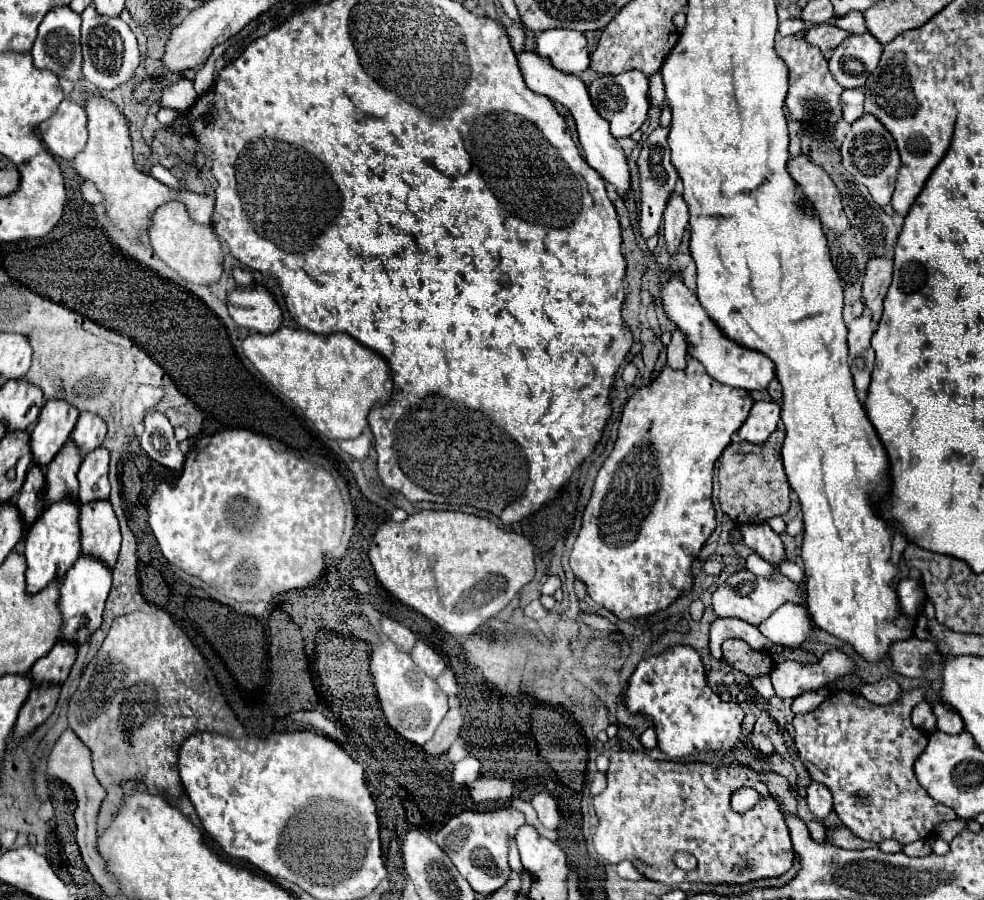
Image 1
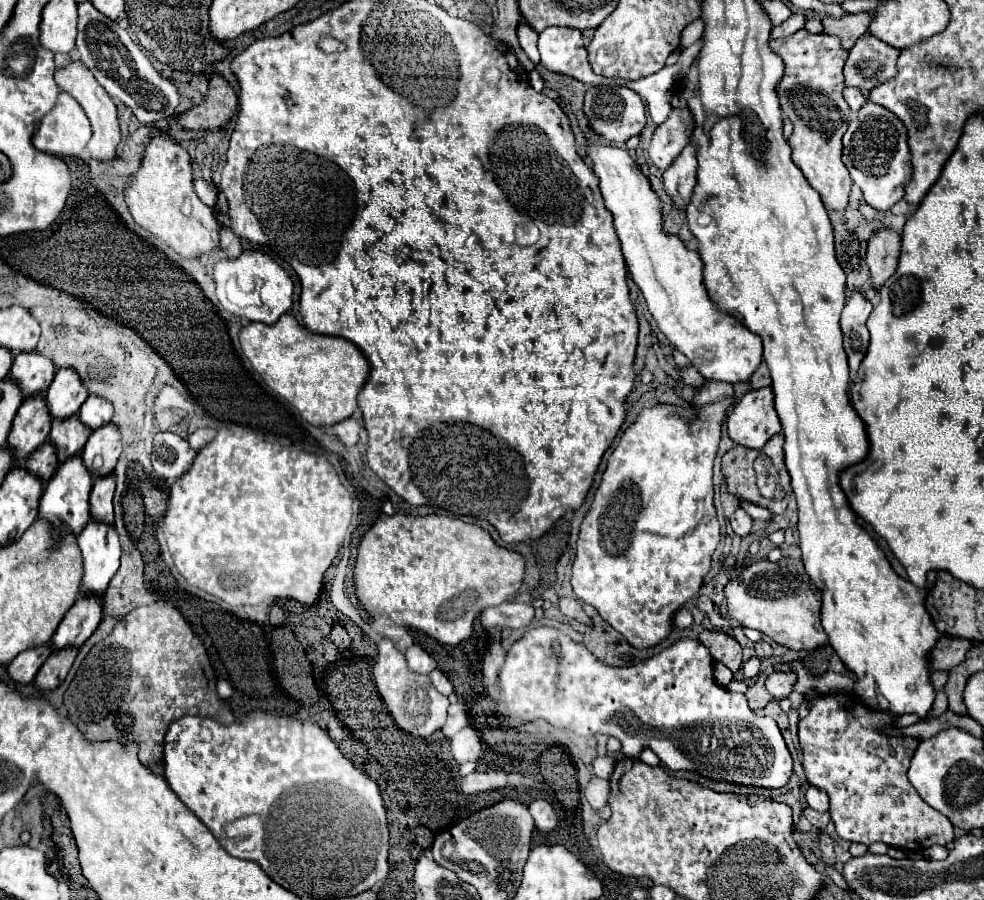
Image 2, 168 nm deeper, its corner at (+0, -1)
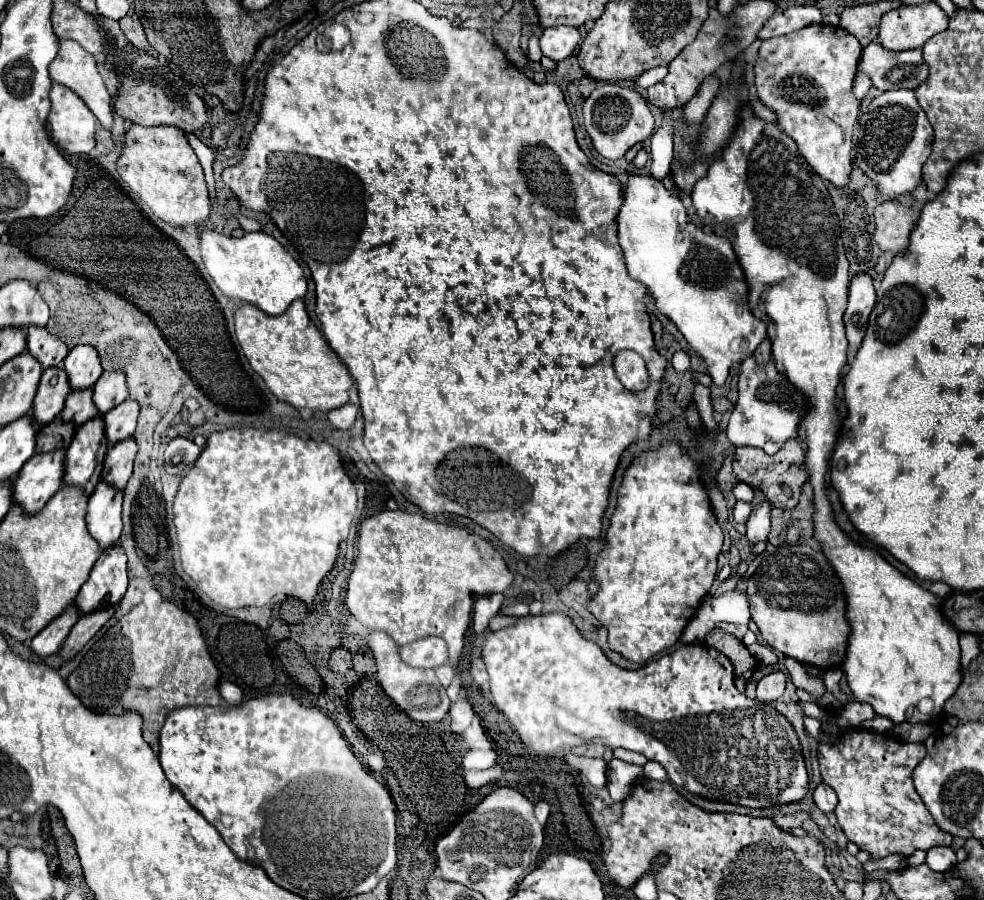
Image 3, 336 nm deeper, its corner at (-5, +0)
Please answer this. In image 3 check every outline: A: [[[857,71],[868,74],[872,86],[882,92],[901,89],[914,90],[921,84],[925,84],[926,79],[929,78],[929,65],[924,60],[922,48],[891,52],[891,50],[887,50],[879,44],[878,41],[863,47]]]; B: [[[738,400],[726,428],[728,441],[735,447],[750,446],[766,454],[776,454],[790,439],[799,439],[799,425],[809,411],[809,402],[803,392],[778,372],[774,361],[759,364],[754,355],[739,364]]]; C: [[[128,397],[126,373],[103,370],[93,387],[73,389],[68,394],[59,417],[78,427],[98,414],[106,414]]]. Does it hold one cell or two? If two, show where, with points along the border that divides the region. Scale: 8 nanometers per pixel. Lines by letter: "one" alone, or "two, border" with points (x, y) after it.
A: one
B: one
C: two, border (93, 387), (92, 400), (99, 413)

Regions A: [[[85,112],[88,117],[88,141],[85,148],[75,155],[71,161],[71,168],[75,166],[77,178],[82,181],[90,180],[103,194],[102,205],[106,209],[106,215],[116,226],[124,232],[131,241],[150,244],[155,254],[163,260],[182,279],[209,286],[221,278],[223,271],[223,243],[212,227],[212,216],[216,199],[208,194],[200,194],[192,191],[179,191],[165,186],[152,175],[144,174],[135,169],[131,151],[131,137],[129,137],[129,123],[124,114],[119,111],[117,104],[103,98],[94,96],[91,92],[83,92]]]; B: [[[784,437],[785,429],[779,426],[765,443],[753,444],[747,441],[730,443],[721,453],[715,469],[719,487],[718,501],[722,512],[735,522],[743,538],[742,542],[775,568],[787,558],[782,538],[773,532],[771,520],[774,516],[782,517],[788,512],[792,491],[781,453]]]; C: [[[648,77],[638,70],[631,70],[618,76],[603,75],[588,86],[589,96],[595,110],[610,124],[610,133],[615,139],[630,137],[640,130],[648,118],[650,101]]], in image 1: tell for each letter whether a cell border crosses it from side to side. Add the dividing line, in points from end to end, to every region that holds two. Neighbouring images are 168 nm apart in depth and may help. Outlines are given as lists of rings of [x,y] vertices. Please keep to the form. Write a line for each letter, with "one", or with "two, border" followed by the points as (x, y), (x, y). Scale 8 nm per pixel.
A: two, border (211, 225), (193, 219), (179, 200), (170, 200), (162, 203), (149, 217), (147, 241)
B: two, border (770, 522), (753, 523), (736, 525)
C: one

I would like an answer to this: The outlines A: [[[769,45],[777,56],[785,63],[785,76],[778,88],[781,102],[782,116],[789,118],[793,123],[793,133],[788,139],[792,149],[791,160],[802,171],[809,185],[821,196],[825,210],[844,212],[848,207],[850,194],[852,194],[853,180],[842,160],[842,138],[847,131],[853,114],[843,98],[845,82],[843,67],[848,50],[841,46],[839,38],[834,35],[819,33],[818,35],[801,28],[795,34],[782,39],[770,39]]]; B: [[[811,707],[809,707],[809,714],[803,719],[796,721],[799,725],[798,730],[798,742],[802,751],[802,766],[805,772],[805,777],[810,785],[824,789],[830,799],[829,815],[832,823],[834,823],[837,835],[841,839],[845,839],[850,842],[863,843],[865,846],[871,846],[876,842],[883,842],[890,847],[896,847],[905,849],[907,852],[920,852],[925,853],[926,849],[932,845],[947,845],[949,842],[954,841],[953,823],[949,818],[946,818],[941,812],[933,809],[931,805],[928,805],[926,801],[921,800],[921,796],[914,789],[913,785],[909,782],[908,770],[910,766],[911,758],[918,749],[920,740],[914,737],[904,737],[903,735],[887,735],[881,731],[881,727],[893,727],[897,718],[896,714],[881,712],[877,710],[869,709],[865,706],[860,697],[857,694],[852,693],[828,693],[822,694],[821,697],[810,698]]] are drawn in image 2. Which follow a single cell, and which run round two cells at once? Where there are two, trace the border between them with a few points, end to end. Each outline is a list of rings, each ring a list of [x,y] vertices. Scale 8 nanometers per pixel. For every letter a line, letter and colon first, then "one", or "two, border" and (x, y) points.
A: one
B: one

